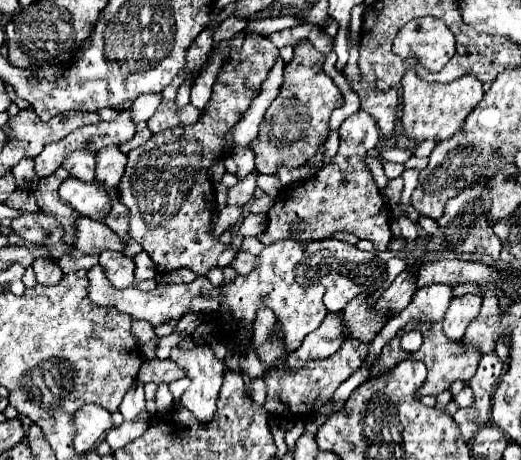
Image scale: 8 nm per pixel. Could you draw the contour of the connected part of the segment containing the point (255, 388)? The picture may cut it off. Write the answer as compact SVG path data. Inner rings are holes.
M256 378L250 386L250 398L257 404L264 405L267 391L265 382L262 378Z

